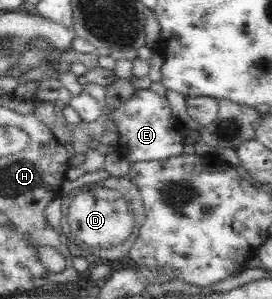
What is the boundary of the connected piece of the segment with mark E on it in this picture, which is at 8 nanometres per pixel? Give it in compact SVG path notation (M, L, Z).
M136 88L126 102L112 111L112 122L119 132L117 151L131 163L181 155L187 144L185 130L177 127L180 120L171 111L171 105L165 96L161 97L151 88Z

